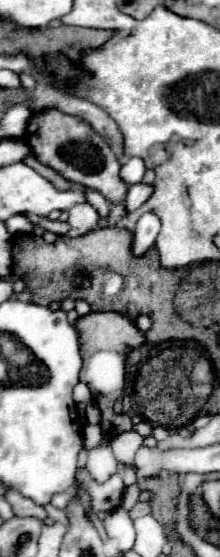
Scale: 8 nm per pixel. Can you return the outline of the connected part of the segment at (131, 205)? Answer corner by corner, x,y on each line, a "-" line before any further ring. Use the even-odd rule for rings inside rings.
136,183
136,185
132,185
130,189
128,189
128,199
126,199
126,211
128,213
132,213
132,211
136,211
148,197
150,197
150,193
154,191
154,187
152,185
144,185
144,183

